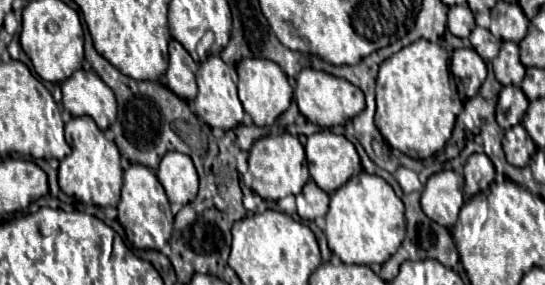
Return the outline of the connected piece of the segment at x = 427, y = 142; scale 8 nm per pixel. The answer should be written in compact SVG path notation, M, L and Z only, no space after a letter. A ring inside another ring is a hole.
M424 38L382 62L376 78L375 100L375 125L384 140L416 160L426 160L444 148L463 109L450 74L450 54L442 46Z

